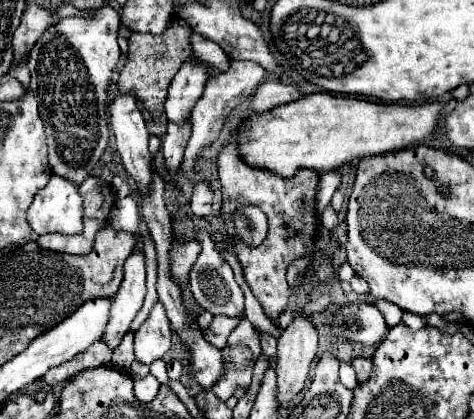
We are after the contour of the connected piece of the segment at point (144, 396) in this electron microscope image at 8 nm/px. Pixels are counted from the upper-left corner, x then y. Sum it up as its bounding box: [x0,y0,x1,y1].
[133,375,161,403]

